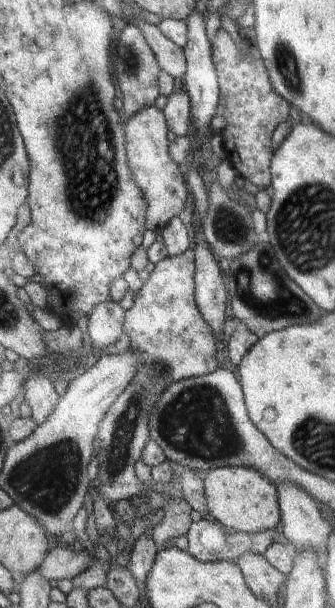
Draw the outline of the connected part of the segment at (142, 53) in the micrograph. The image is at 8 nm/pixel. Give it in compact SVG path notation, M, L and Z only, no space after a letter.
M127 24L125 29L120 31L118 39L111 40L109 54L111 54L111 68L109 70L113 73L114 80L119 84L119 88L124 95L122 101L124 117L127 119L125 122L127 122L140 110L153 107L155 100L162 94L158 87L158 76L162 68L156 54L148 45L144 33L131 24Z

